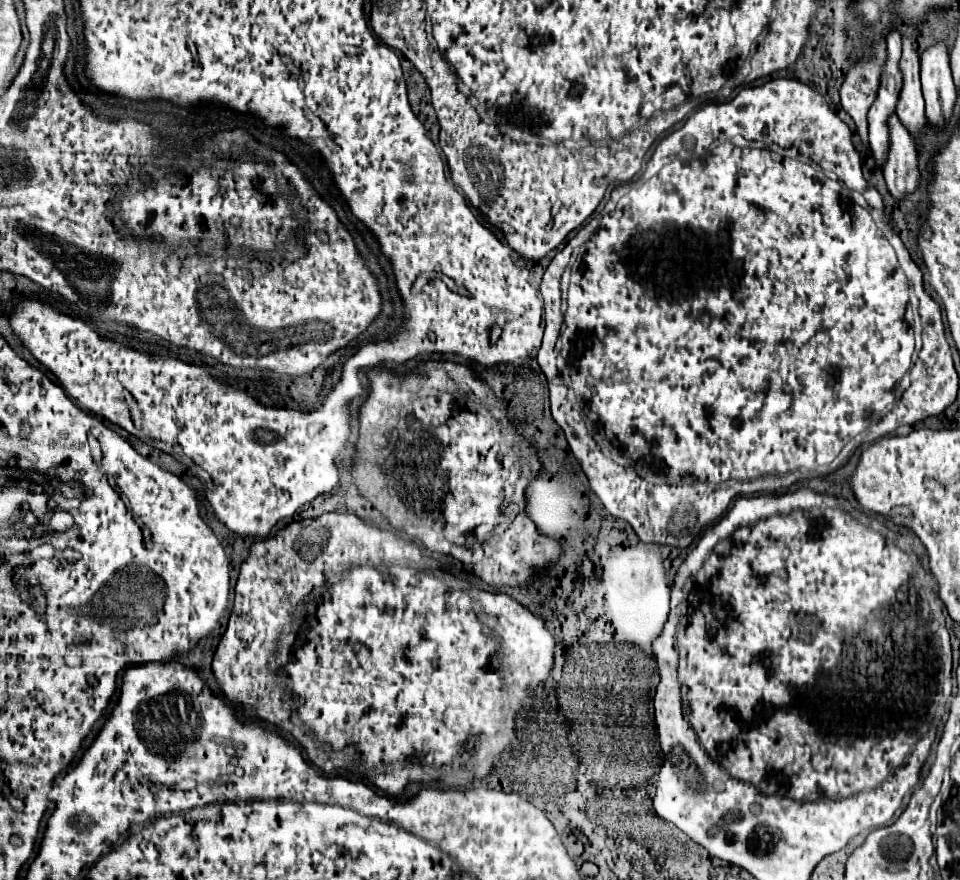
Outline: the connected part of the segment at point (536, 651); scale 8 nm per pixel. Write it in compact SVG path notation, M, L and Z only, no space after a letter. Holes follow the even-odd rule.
M328 512L316 520L292 522L286 528L278 530L274 538L256 542L252 546L250 556L240 568L240 576L234 588L234 608L228 620L228 628L216 648L212 670L220 690L228 700L240 704L246 716L258 716L260 720L270 722L284 732L290 730L296 740L306 748L308 758L326 774L338 770L368 774L380 790L398 796L408 782L430 784L440 780L446 788L466 788L472 784L474 778L488 776L496 760L500 758L494 754L502 754L504 750L508 750L514 738L512 726L516 714L522 710L524 704L534 704L534 688L548 678L554 662L554 646L556 638L548 632L544 622L530 614L530 610L520 606L516 600L504 594L488 594L470 588L466 580L444 572L436 560L424 558L420 554L420 548L410 540L398 538L392 532L378 530L354 514ZM310 738L316 738L324 746L324 750L318 750L318 746L314 746L316 752L322 752L316 754L316 758L310 756Z

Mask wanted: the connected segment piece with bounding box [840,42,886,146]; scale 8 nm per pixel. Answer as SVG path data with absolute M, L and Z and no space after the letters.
M878 42L876 56L872 60L860 60L850 68L840 88L842 108L852 116L856 122L856 132L860 134L864 146L868 146L868 106L876 100L876 90L880 88L880 70L884 68L886 58L886 44Z

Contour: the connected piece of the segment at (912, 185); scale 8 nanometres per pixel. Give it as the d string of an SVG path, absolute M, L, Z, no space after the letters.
M898 116L888 120L890 128L890 152L884 166L884 180L894 200L902 200L912 194L920 184L918 154L908 130L902 126Z

